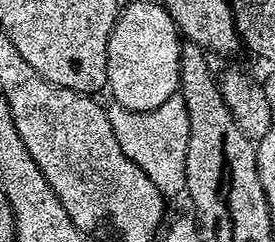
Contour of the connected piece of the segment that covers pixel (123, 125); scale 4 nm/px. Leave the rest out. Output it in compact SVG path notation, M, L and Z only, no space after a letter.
M180 96L166 99L152 111L123 110L110 104L105 107L108 120L124 156L140 167L158 191L173 200L186 189L186 153L188 152L188 110Z

